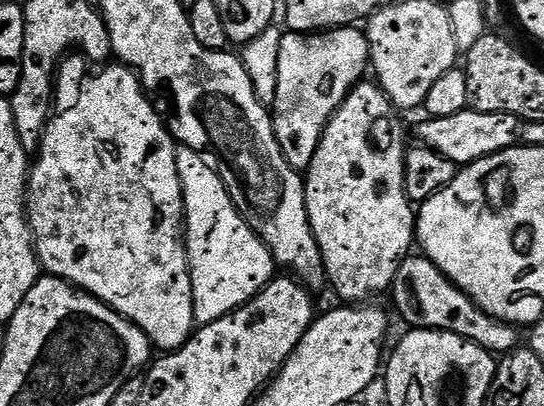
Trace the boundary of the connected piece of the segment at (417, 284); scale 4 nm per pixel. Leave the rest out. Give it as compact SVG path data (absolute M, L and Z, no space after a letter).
M410 255L404 260L402 267L398 267L398 275L394 275L390 290L391 297L401 319L412 329L456 333L493 355L507 355L521 348L521 330L517 326L507 325L482 311L482 307L475 305L437 265L423 255Z

